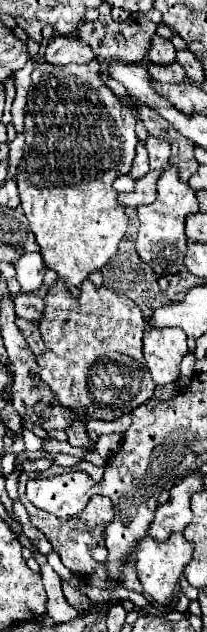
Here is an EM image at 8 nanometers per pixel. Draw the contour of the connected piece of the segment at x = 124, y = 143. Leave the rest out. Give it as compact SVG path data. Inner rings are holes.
M94 60L92 64L68 64L66 68L56 68L52 64L44 64L44 66L38 66L36 64L36 70L32 72L32 90L28 92L28 114L26 114L26 126L24 126L24 136L26 136L26 148L24 148L24 156L22 156L22 164L18 166L18 172L16 172L16 180L18 180L18 190L20 190L20 202L22 202L22 208L24 208L24 214L30 222L30 230L34 232L36 236L36 242L40 246L40 254L44 258L44 264L54 270L58 274L60 280L64 280L68 292L72 296L80 296L80 286L82 282L92 274L92 272L98 272L102 270L108 260L118 252L118 244L122 240L122 236L126 234L126 212L124 212L124 206L118 204L116 200L116 190L112 188L112 182L122 176L122 174L128 174L130 168L132 168L132 160L134 160L134 154L136 154L136 132L134 132L134 126L136 126L136 118L134 114L130 112L128 106L124 106L120 102L120 98L116 98L112 94L112 90L102 82L100 78L100 64Z

